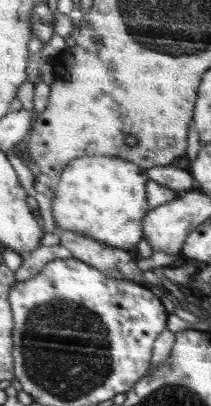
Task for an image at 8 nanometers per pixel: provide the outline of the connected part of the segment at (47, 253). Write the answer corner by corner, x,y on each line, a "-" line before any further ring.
62,244
52,246
43,245
41,249
24,258
23,265
16,271
17,283
25,282
39,276
50,262
58,258
68,259
73,256
73,252

